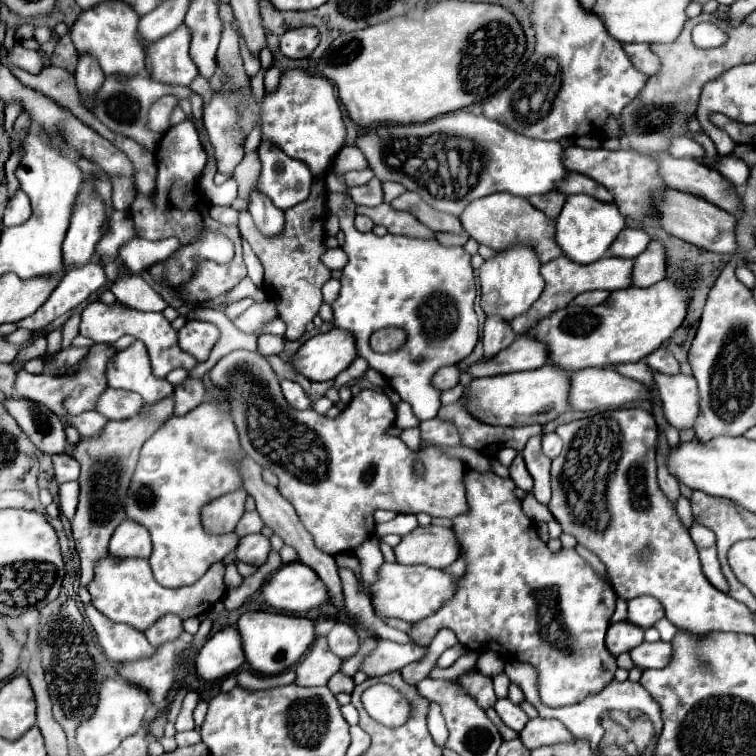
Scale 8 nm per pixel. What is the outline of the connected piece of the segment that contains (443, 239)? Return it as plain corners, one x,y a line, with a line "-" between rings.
434,233
434,235
436,235
436,239
442,245
464,245
468,241
466,233
460,233
460,235
454,235
454,233

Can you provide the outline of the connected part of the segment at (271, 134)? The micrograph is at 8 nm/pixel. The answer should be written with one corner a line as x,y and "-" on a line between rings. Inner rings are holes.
290,69
280,77
280,85
276,93
264,95
262,103
256,105
256,99
251,93
250,105
242,109
240,127
244,133
250,133
256,119
262,119
262,139
278,145
288,157
304,161
312,175
324,175
328,171
330,161
342,149
346,129
342,121
340,103
332,91
332,83
320,75
308,75
300,69
-
254,111
254,115
250,115

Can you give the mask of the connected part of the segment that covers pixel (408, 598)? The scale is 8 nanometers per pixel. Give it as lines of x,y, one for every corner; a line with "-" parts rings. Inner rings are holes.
384,563
378,569
378,581
370,583
370,597
374,613
380,619
398,617
402,621
416,623
424,617
430,617
440,609
440,605
452,597
456,589
456,577
442,573
440,569
430,569
426,565
398,565
398,563

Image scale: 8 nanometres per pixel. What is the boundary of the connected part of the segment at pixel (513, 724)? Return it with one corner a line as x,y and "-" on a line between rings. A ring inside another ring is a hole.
498,699
494,709
504,721
504,725
514,729
516,733
520,733
520,729
524,729
524,725
528,723
528,715
518,705
514,705
510,699

